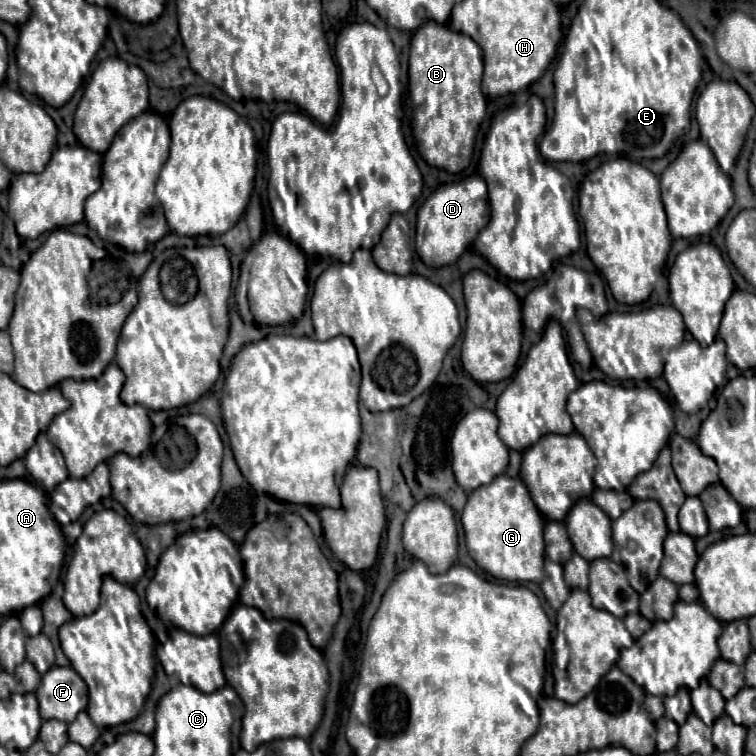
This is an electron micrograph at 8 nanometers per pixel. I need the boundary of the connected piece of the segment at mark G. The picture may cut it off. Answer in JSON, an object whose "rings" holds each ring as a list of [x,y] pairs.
{"rings":[[[499,475],[491,483],[469,493],[461,515],[469,555],[475,563],[503,581],[543,581],[543,515],[533,505],[519,477]]]}

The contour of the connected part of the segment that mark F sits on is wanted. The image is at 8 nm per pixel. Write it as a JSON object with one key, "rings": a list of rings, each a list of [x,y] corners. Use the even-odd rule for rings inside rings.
{"rings":[[[51,667],[35,691],[43,719],[75,721],[77,713],[87,707],[87,685],[71,667]]]}

